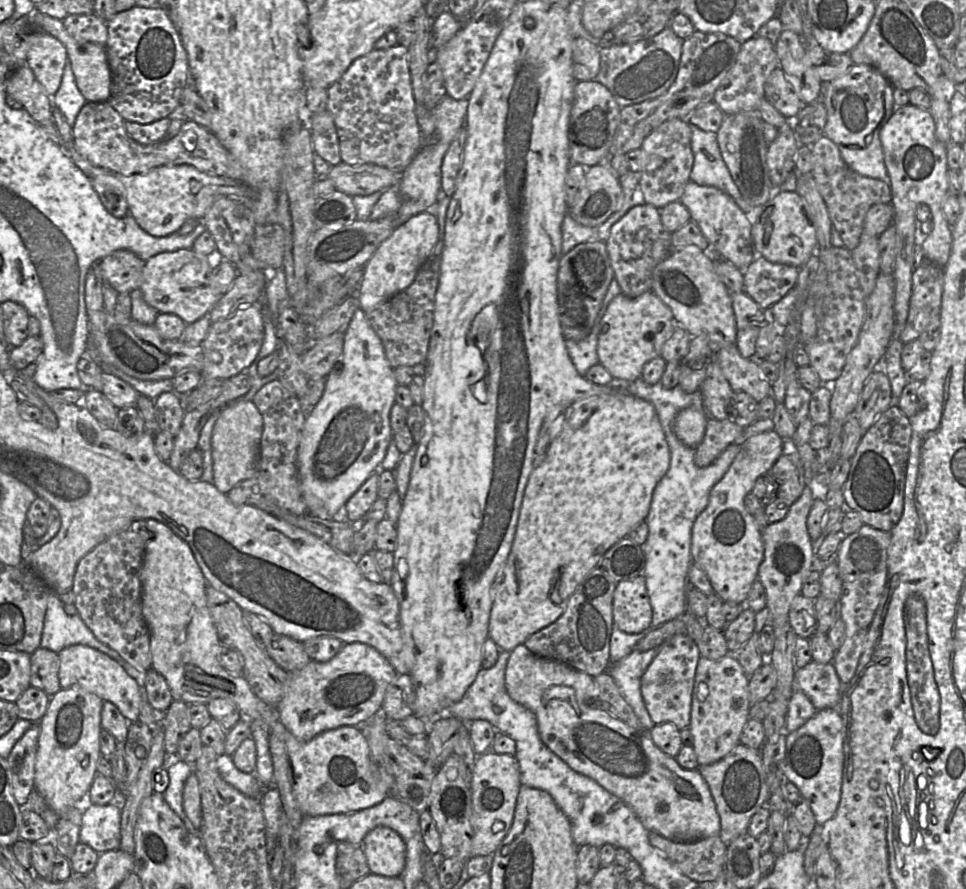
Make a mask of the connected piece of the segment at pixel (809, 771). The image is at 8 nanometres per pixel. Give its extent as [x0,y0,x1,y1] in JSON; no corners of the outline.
[783,709,845,826]

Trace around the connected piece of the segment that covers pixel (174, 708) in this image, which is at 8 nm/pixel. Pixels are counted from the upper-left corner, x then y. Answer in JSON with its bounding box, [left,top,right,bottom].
[162,700,191,755]

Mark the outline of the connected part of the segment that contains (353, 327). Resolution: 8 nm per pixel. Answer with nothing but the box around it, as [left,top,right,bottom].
[297,309,398,520]

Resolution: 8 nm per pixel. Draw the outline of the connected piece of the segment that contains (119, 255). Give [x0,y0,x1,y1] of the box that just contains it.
[97,250,145,293]

